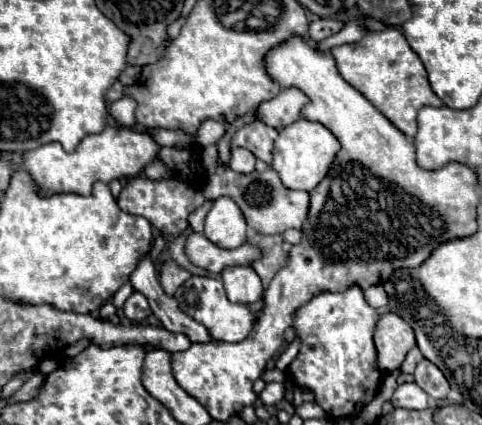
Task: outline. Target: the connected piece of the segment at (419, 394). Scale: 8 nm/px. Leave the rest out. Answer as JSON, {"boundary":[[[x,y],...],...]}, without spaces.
{"boundary":[[[403,383],[395,389],[391,403],[393,403],[393,407],[401,407],[401,409],[427,409],[429,397],[419,385]]]}

